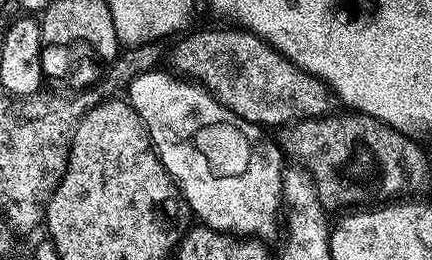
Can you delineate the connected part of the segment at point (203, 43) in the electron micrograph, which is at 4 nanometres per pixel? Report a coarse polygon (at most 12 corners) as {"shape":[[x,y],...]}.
{"shape":[[242,27],[180,36],[174,72],[260,127],[333,90]]}

